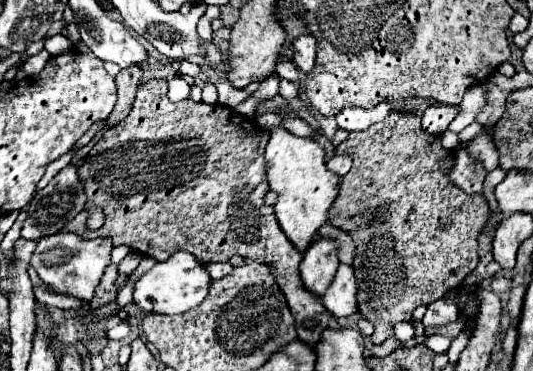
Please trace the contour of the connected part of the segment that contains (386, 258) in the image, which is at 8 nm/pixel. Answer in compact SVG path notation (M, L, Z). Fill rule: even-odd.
M391 111L383 121L367 127L365 131L357 131L357 133L349 133L349 137L335 147L335 155L351 155L353 157L353 167L347 175L343 175L339 179L339 193L337 193L337 201L333 201L331 209L329 209L329 223L333 223L335 227L347 231L353 241L355 241L355 257L353 257L353 271L355 271L355 277L357 277L357 305L359 305L359 313L369 319L373 325L375 325L375 333L371 335L371 341L377 345L385 339L389 339L393 335L393 325L399 323L399 321L411 321L411 313L415 307L419 305L429 305L433 301L437 301L447 289L451 287L457 287L463 277L473 271L479 263L479 253L477 253L477 235L481 233L485 221L487 221L487 215L489 215L489 205L485 201L485 197L481 195L467 195L463 193L459 187L455 187L451 181L447 181L447 157L449 157L449 167L453 165L453 151L445 149L441 145L441 135L431 135L427 131L423 131L421 127L421 115L419 113L413 113L413 111ZM441 223L455 223L455 237L449 237L451 235L451 227L443 229Z

